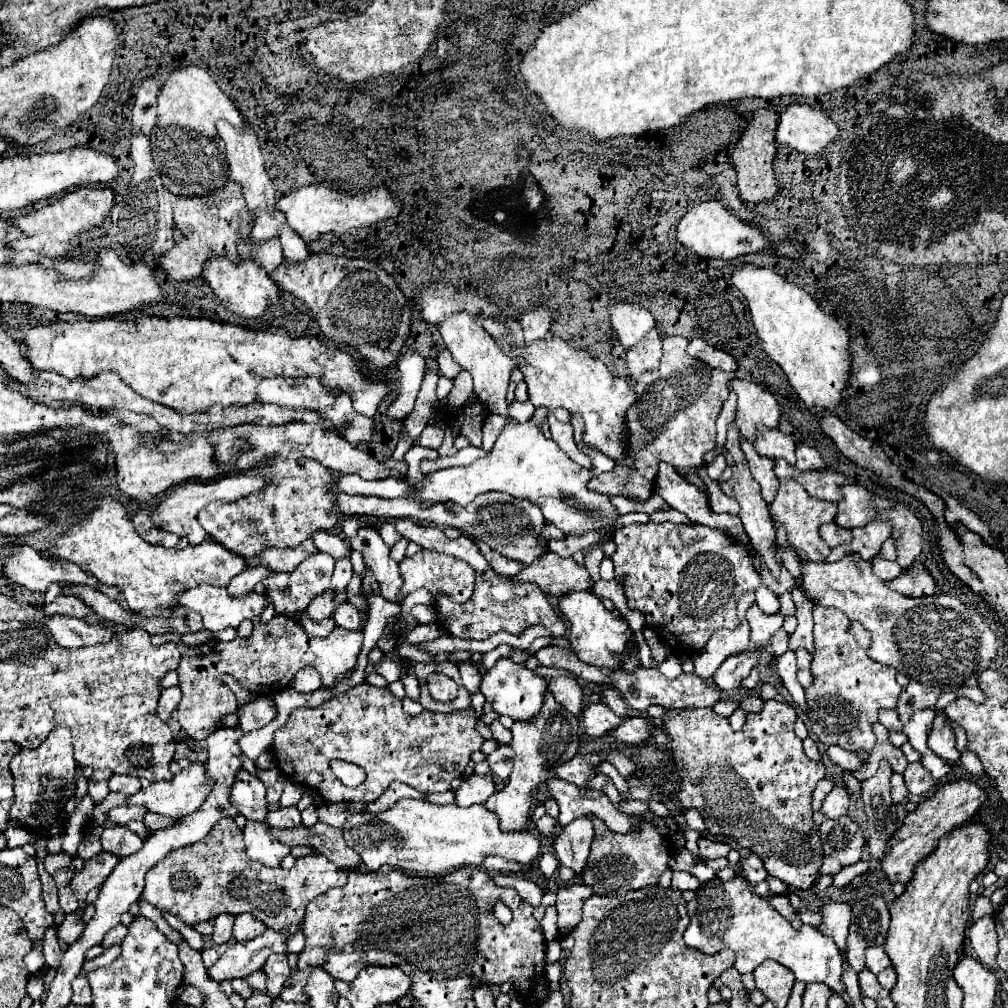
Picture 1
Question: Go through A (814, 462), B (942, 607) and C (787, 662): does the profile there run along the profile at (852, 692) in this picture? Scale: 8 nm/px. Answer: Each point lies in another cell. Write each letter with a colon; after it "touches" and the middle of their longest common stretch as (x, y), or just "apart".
A: apart
B: touches (864, 628)
C: touches (804, 701)

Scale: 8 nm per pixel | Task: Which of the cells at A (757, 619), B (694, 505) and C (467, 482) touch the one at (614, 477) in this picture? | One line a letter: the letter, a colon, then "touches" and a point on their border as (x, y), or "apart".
A: apart
B: touches (658, 469)
C: touches (596, 475)

